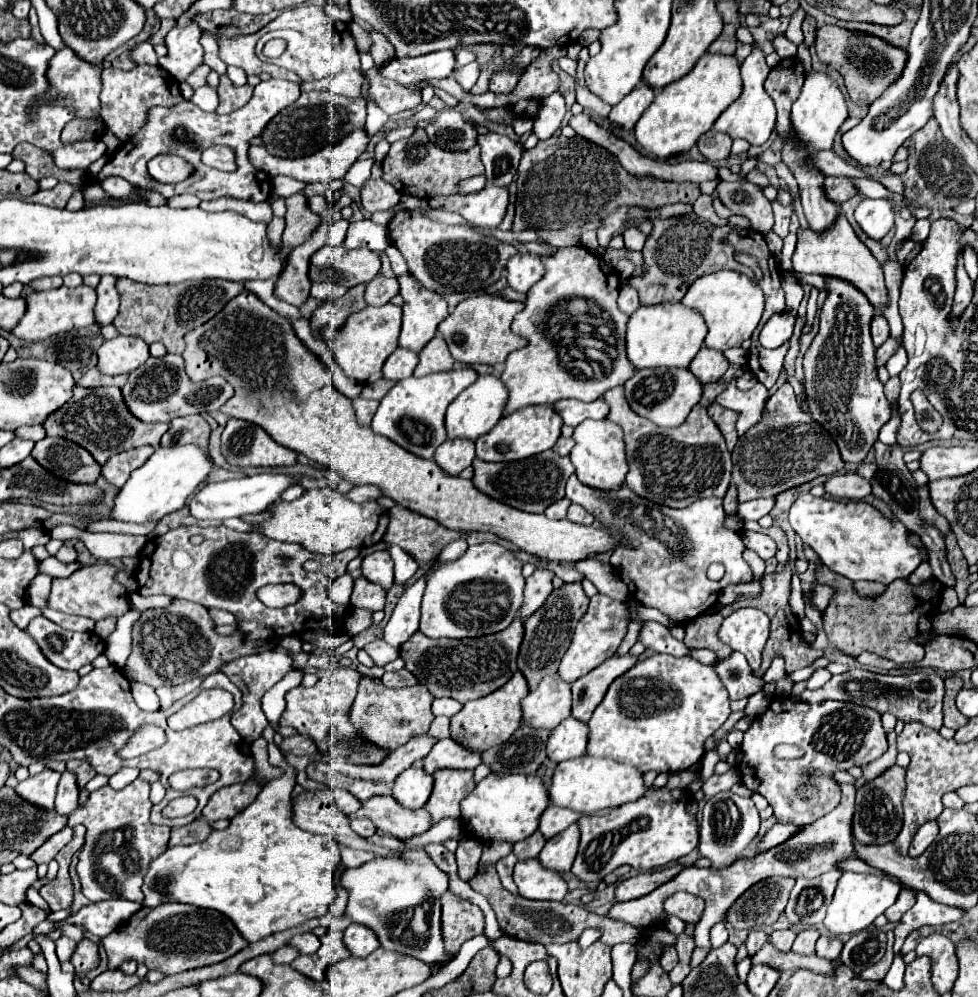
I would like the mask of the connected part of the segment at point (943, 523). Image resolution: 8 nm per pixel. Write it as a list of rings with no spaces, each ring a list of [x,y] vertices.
[[[927,486],[917,488],[917,491],[919,496],[919,514],[921,514],[921,520],[923,520],[923,522],[929,522],[929,526],[937,526],[937,530],[941,530],[941,534],[947,536],[951,528],[949,528],[947,520],[935,512],[935,508],[933,508],[933,504],[931,504],[931,500],[929,500]]]

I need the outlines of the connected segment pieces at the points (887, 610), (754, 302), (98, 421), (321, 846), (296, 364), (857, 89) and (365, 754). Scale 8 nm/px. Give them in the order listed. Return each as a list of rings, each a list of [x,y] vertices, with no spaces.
[[[819,564],[815,568],[815,578],[819,584],[835,588],[835,594],[823,612],[823,628],[833,650],[847,654],[851,658],[859,656],[861,652],[873,652],[887,660],[893,660],[899,666],[917,664],[921,660],[923,646],[917,646],[913,642],[913,636],[917,636],[919,618],[931,616],[939,608],[941,592],[945,590],[943,582],[939,582],[937,578],[929,578],[913,586],[907,578],[901,578],[897,582],[891,582],[885,588],[885,592],[879,594],[877,598],[869,598],[857,594],[853,582],[841,578],[839,574],[833,574],[825,564]]]
[[[719,270],[719,272],[697,278],[689,286],[681,304],[697,310],[703,316],[709,328],[705,336],[705,346],[723,352],[727,348],[737,348],[741,346],[743,340],[751,338],[763,314],[763,292],[753,280],[749,280],[743,274],[733,270]]]
[[[75,386],[73,398],[67,402],[67,412],[65,408],[55,410],[55,414],[49,414],[45,418],[43,428],[47,436],[63,436],[85,450],[91,452],[97,464],[105,464],[109,456],[125,452],[129,448],[137,448],[143,444],[157,446],[161,436],[167,432],[169,424],[143,424],[139,422],[125,406],[121,390],[115,386],[109,388],[95,388],[87,390],[81,386]]]
[[[273,742],[269,744],[269,762],[273,766],[283,768],[285,774],[267,782],[255,802],[231,820],[231,826],[229,820],[218,820],[211,824],[211,827],[223,832],[215,832],[199,844],[167,848],[157,860],[151,862],[141,888],[145,894],[143,906],[155,908],[163,902],[183,902],[219,910],[235,922],[241,936],[249,942],[257,942],[269,934],[293,928],[305,920],[327,914],[329,904],[337,898],[333,874],[340,863],[339,846],[337,842],[333,842],[333,838],[329,838],[329,834],[311,834],[313,832],[305,832],[293,824],[289,798],[295,784],[295,770],[283,762],[281,750]]]
[[[243,290],[239,296],[235,296],[217,316],[213,316],[203,326],[185,334],[185,342],[187,350],[183,352],[183,358],[189,380],[199,382],[205,380],[207,376],[223,376],[235,388],[233,398],[229,398],[221,406],[223,414],[239,420],[249,420],[261,426],[275,442],[287,446],[289,450],[305,454],[309,460],[319,462],[329,470],[335,470],[341,478],[345,478],[351,484],[373,484],[383,492],[383,496],[395,500],[401,506],[407,506],[413,512],[433,518],[445,528],[465,530],[465,532],[471,530],[491,532],[499,538],[513,542],[515,546],[519,546],[529,554],[553,562],[577,562],[617,546],[617,540],[613,540],[613,536],[605,528],[581,526],[569,520],[549,520],[545,514],[529,514],[515,510],[479,492],[471,480],[463,480],[459,476],[447,476],[445,472],[441,472],[437,464],[433,464],[433,460],[417,458],[415,454],[409,454],[405,448],[397,446],[389,438],[373,434],[369,426],[367,428],[359,426],[355,420],[355,410],[351,406],[351,400],[333,388],[331,376],[327,376],[321,362],[317,362],[317,358],[301,344],[289,320],[279,316],[275,310],[271,310],[251,292]]]
[[[825,24],[817,28],[815,50],[819,60],[825,66],[835,68],[843,76],[847,96],[851,98],[853,104],[859,104],[859,106],[875,102],[901,76],[901,70],[905,68],[903,48],[897,48],[879,36],[859,32],[859,30],[839,28],[833,24]]]
[[[335,668],[335,670],[325,670],[319,676],[319,682],[315,686],[297,686],[289,690],[285,696],[287,708],[279,718],[281,726],[291,726],[301,734],[307,734],[309,738],[315,740],[317,748],[321,754],[327,754],[331,744],[339,744],[339,756],[345,756],[349,762],[355,764],[365,764],[365,762],[381,762],[385,758],[385,750],[379,750],[367,742],[361,742],[359,734],[355,732],[353,724],[347,720],[347,712],[357,696],[357,686],[359,686],[361,674],[353,668]]]

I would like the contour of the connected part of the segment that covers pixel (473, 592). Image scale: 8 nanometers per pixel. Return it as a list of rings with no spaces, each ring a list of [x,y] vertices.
[[[485,542],[469,546],[459,560],[441,564],[427,578],[419,630],[429,638],[475,638],[505,630],[523,606],[525,578],[521,566],[523,564],[499,544]]]

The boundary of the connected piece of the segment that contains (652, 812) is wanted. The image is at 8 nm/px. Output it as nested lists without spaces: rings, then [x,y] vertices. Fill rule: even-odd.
[[[649,788],[637,802],[619,806],[609,814],[581,816],[577,820],[581,842],[571,872],[581,882],[601,882],[621,864],[631,864],[639,872],[651,872],[687,856],[699,844],[699,824],[685,812],[687,802],[689,796],[683,788]]]

